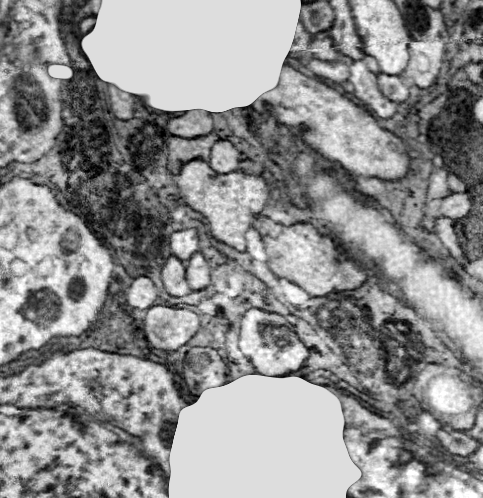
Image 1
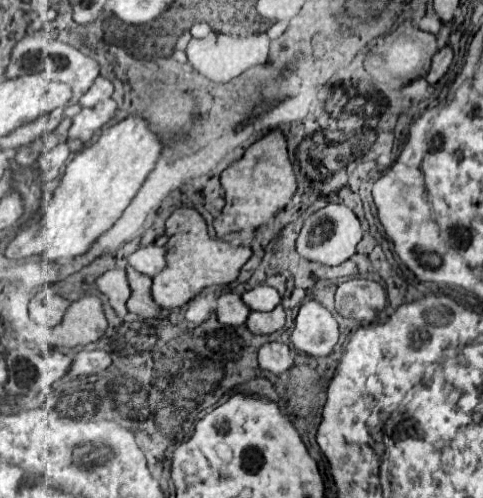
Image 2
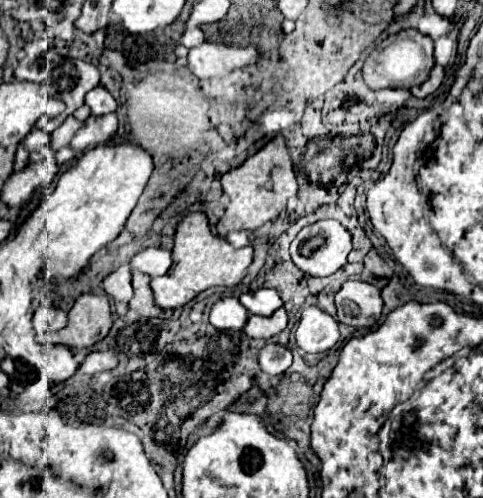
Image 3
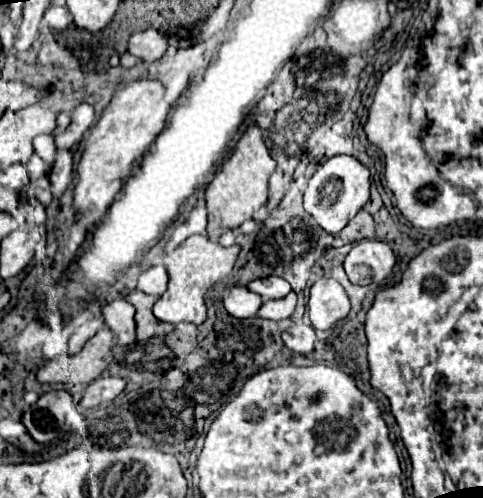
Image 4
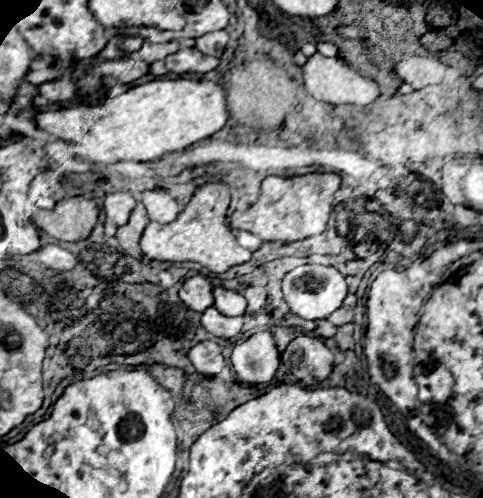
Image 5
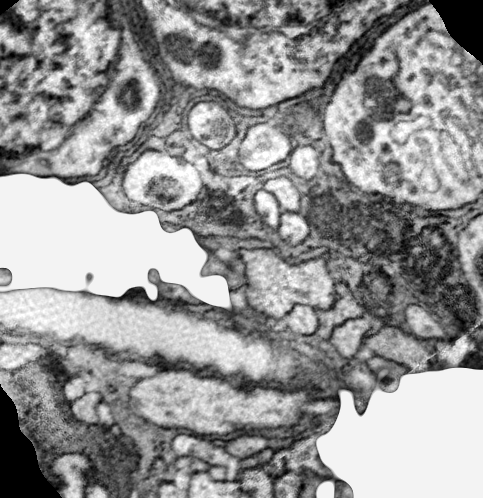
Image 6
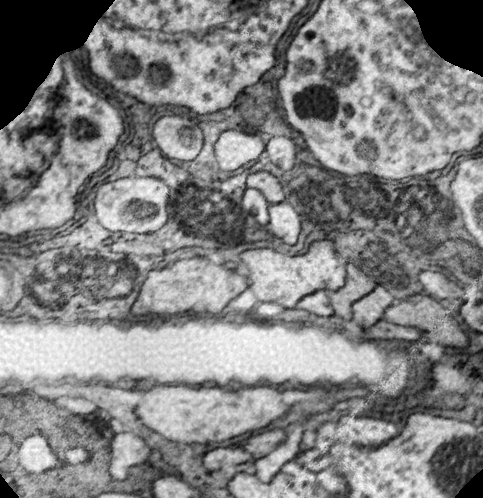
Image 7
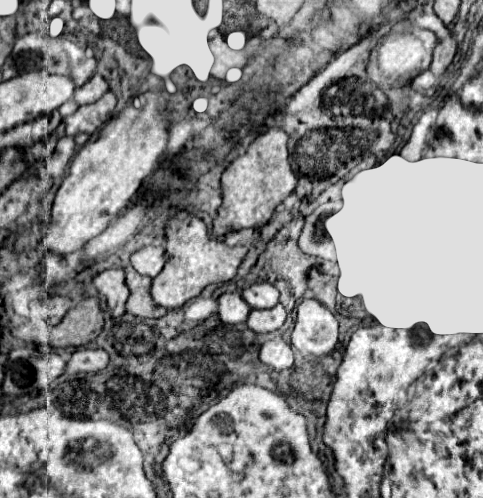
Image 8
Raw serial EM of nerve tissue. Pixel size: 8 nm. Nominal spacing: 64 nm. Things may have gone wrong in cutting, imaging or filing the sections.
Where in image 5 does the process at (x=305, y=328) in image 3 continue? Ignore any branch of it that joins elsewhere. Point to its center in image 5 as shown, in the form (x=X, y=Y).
(x=256, y=361)

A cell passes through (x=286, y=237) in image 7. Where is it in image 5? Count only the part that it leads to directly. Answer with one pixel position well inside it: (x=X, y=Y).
(x=196, y=294)

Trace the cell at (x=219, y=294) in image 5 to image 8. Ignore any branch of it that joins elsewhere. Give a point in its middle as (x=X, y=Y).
(x=262, y=296)

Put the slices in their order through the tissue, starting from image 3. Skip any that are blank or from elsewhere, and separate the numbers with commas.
3, 5, 2, 8, 1, 6, 4, 7

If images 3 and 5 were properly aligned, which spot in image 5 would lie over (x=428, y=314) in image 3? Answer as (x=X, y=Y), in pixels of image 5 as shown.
(x=358, y=409)

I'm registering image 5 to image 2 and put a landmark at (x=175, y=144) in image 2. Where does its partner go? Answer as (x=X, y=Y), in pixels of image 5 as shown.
(x=247, y=125)

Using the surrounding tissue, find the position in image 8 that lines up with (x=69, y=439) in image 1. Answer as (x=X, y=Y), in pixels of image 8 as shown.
(x=420, y=434)

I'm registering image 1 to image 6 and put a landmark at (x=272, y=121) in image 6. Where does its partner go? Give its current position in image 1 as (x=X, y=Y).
(x=151, y=345)

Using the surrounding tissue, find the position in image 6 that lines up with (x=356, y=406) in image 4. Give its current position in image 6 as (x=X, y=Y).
(x=346, y=86)

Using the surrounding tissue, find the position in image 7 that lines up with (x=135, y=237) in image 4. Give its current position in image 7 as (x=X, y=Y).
(x=292, y=344)

